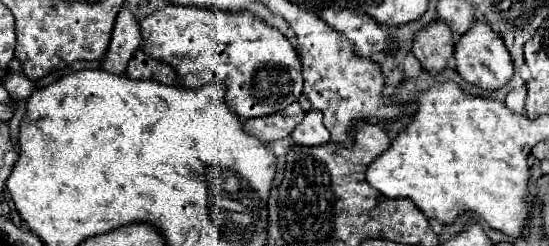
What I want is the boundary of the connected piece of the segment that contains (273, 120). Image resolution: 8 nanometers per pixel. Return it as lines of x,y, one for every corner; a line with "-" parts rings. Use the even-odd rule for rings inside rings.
292,103
288,109
266,115
266,117
256,117
256,119
246,119
244,121
244,131
262,143
270,143
276,139
284,139
292,133
292,129
302,121
304,109
300,103

